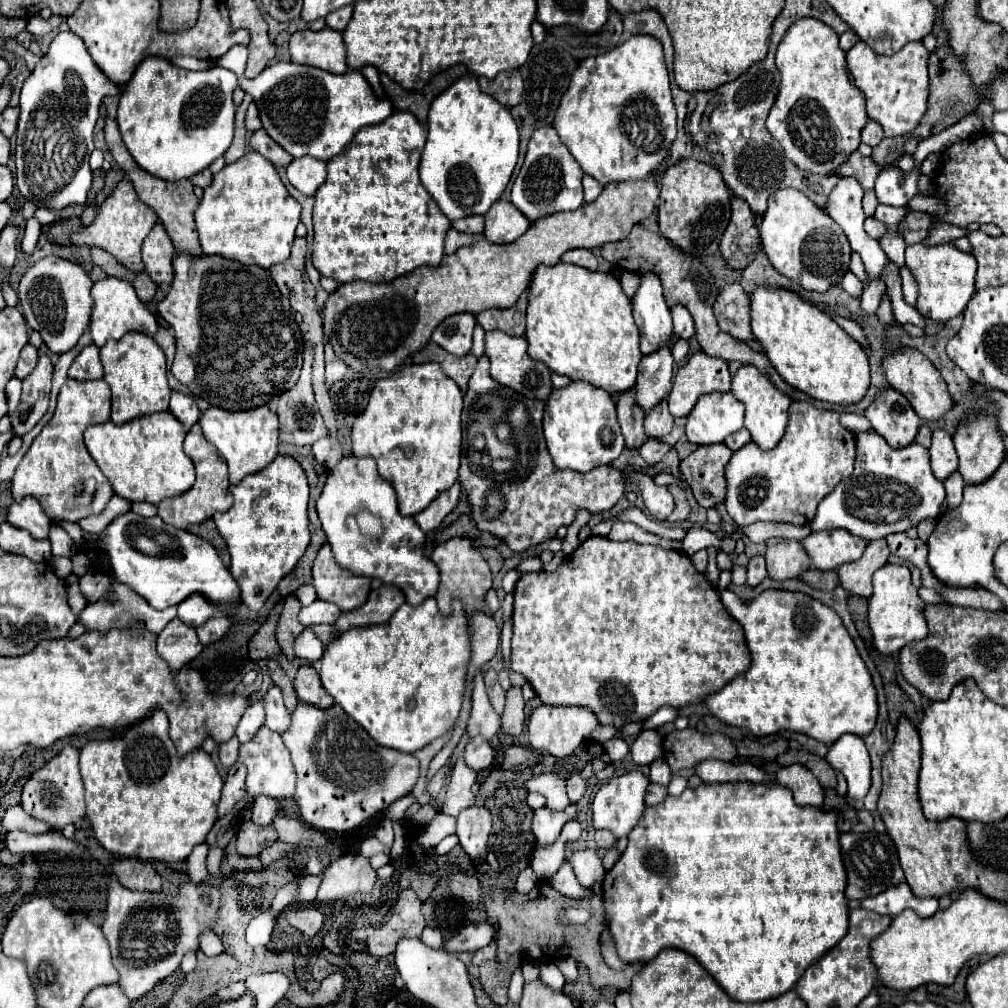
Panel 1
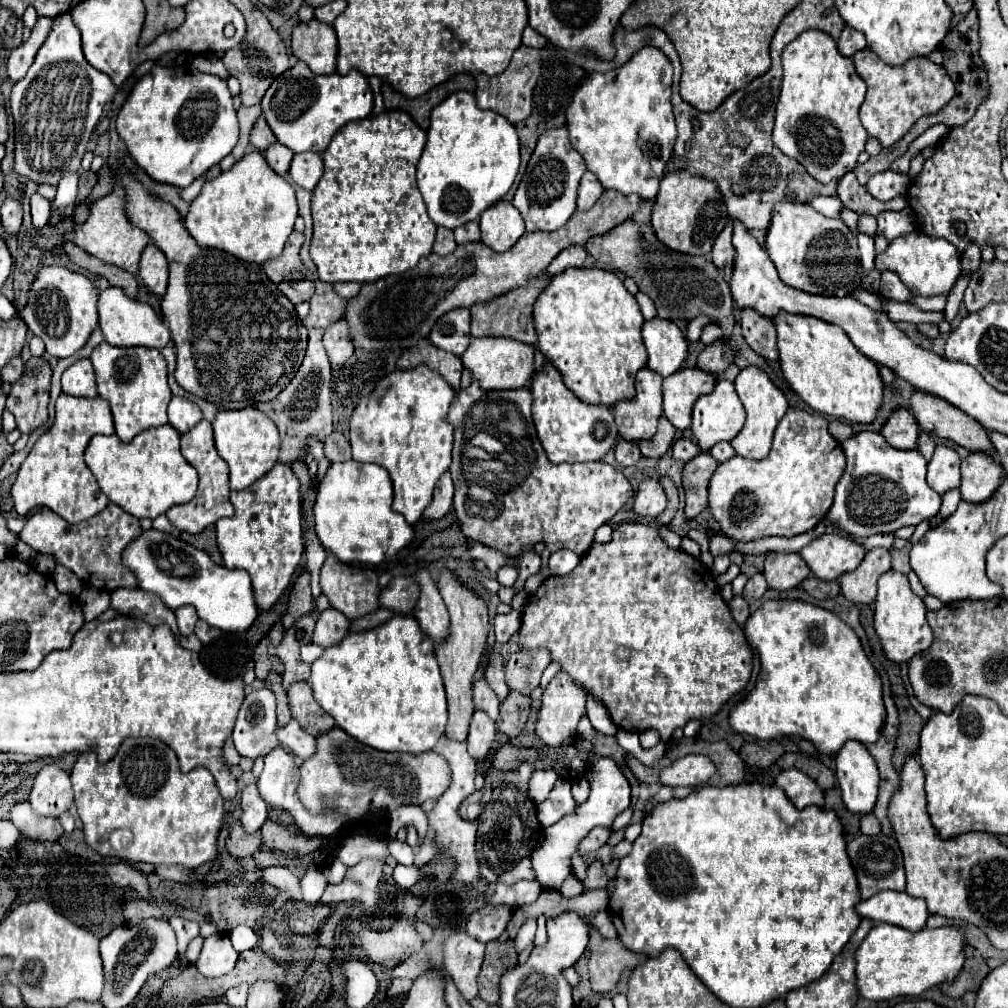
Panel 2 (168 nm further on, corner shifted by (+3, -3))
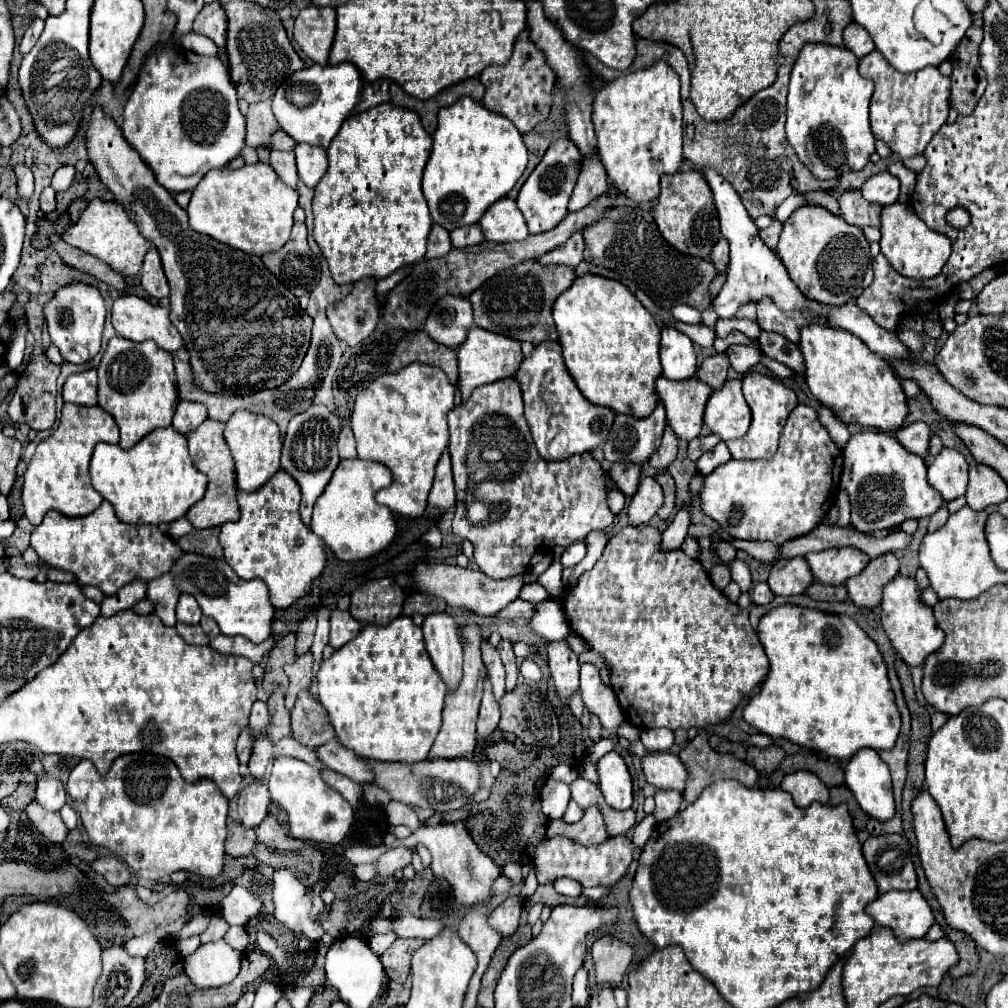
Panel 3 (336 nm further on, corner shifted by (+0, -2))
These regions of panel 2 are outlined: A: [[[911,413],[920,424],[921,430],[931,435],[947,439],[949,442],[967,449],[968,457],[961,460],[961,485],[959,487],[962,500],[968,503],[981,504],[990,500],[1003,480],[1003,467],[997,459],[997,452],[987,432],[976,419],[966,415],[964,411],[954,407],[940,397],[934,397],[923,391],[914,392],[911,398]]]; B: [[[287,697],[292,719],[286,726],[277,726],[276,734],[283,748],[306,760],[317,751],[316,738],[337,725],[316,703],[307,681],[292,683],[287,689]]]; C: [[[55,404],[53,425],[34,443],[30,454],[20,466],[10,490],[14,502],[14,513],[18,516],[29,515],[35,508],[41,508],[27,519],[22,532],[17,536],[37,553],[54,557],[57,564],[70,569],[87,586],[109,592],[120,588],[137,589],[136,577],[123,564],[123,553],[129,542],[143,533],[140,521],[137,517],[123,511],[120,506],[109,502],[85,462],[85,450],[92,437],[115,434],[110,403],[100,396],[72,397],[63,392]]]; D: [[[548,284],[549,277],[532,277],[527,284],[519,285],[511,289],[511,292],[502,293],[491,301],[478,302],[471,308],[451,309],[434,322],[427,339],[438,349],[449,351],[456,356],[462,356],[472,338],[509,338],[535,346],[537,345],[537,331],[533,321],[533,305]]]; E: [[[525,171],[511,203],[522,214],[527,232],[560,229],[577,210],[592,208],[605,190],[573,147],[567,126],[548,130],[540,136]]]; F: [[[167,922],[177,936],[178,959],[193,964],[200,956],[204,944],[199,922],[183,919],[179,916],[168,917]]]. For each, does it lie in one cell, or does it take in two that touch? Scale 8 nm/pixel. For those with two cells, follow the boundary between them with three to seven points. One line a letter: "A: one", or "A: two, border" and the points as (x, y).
A: two, border (969, 452), (987, 452), (996, 459)
B: two, border (292, 719), (304, 730), (315, 738)
C: two, border (109, 502), (99, 513), (78, 523), (68, 522), (47, 507), (41, 508)
D: two, border (470, 308), (469, 332), (473, 337)
E: two, border (587, 170), (579, 178), (577, 185), (575, 200), (575, 207), (577, 209)
F: two, border (200, 936), (196, 936), (187, 945), (184, 951), (184, 959)

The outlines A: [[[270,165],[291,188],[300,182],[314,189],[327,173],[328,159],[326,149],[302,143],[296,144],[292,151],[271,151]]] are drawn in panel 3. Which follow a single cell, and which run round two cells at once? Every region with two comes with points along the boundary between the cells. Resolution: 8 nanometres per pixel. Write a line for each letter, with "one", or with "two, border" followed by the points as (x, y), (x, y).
A: two, border (292, 151), (295, 157), (299, 181)

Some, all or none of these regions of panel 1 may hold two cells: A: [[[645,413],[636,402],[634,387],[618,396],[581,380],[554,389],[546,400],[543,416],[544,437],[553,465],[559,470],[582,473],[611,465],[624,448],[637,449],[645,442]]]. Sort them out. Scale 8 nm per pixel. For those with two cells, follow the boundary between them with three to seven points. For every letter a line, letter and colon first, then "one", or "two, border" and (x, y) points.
A: two, border (615, 396), (617, 420), (626, 446)

